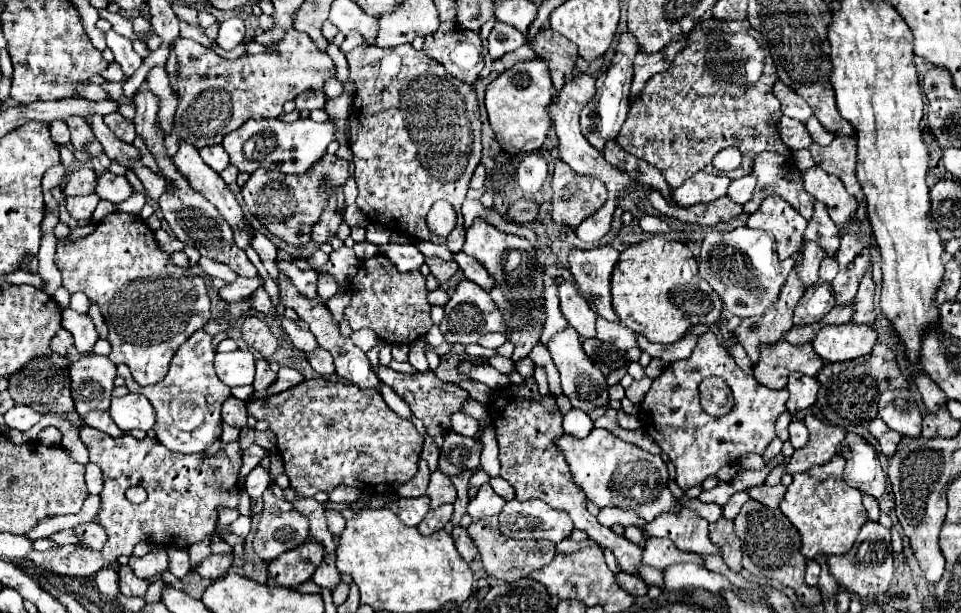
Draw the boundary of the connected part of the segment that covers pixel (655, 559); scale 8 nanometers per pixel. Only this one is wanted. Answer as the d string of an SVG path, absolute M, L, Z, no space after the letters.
M649 538L645 544L645 552L643 552L643 564L653 566L657 570L667 570L673 564L681 564L681 562L695 562L699 566L703 566L703 558L697 554L689 554L689 552L681 552L673 546L673 542L665 540L665 538Z

